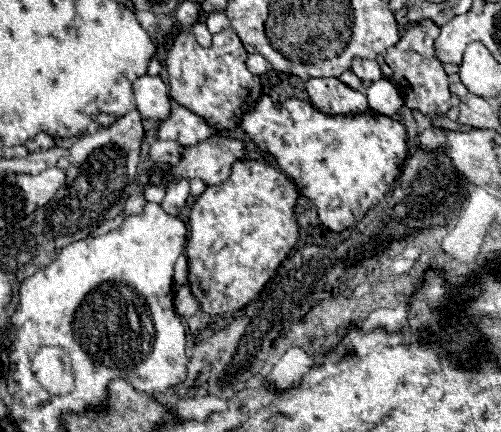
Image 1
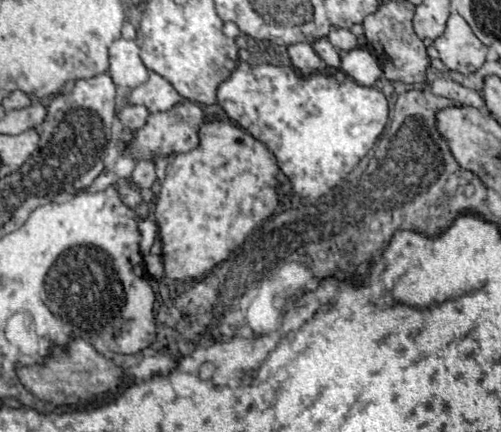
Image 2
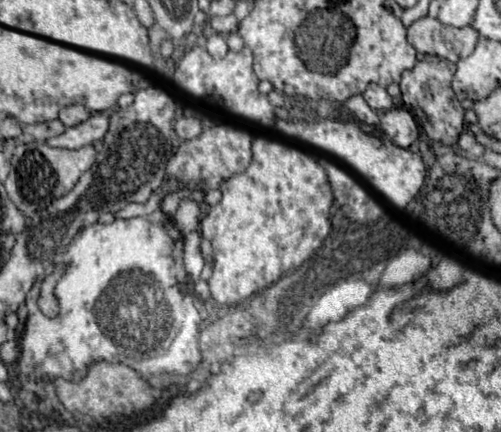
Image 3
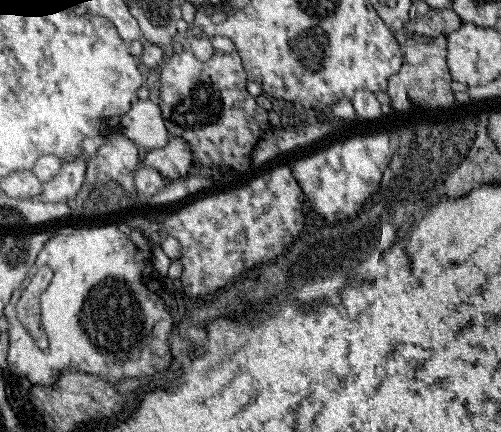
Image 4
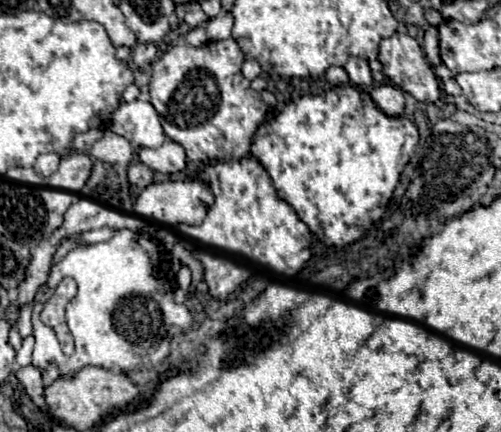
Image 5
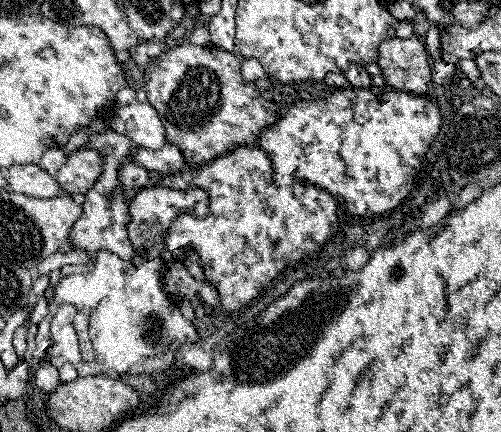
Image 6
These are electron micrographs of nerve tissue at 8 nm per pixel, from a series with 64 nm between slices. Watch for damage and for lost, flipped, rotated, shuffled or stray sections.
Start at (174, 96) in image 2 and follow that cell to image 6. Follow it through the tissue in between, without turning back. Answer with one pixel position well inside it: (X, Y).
(169, 160)

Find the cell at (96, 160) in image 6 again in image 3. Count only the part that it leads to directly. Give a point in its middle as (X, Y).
(81, 136)

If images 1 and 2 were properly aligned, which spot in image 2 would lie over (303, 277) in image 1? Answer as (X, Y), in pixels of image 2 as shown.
(274, 245)

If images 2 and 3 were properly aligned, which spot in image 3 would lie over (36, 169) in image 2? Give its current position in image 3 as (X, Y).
(91, 185)

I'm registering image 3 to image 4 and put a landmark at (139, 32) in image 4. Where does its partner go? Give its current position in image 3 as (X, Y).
(157, 24)

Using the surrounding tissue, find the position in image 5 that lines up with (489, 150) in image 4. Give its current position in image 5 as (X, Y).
(497, 183)

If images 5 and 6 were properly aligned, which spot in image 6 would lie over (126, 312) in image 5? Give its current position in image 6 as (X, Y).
(141, 322)

